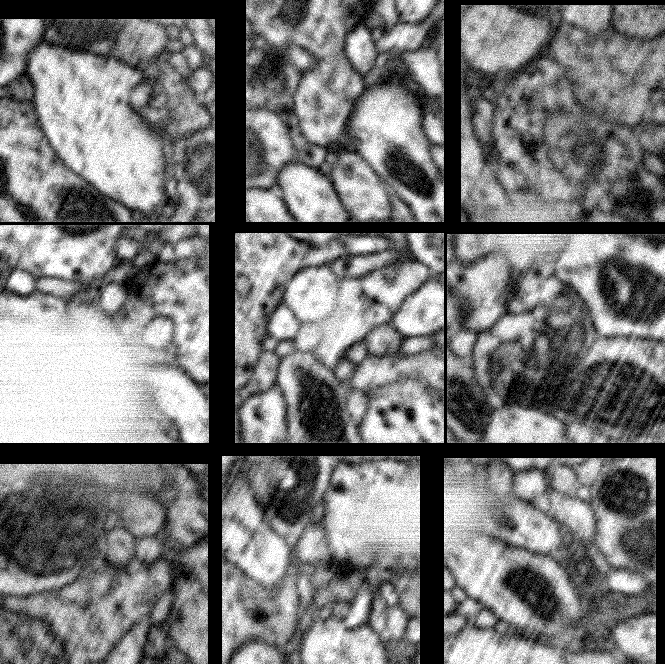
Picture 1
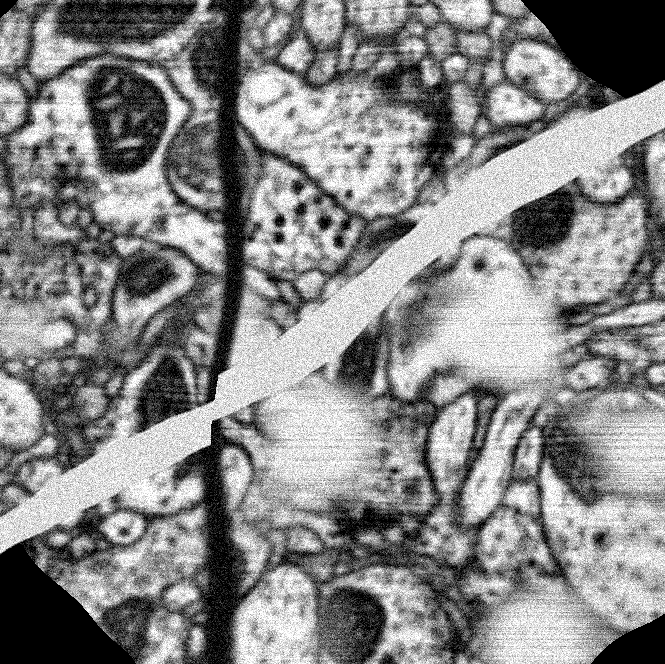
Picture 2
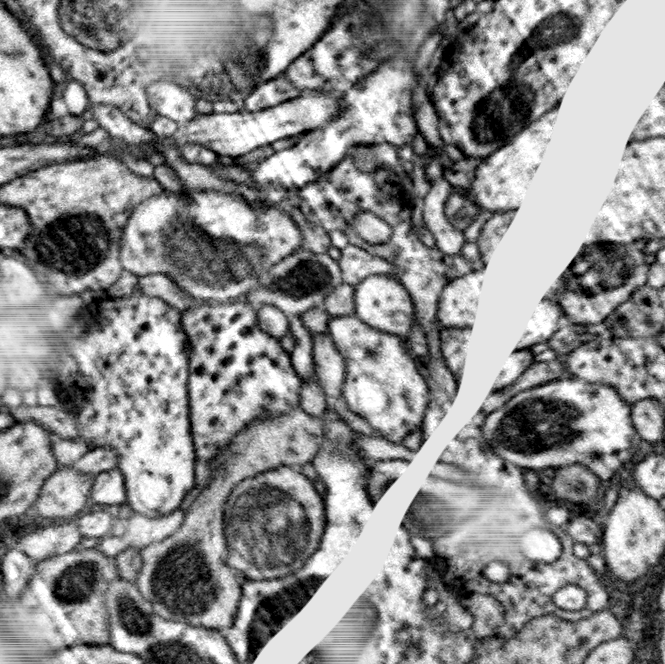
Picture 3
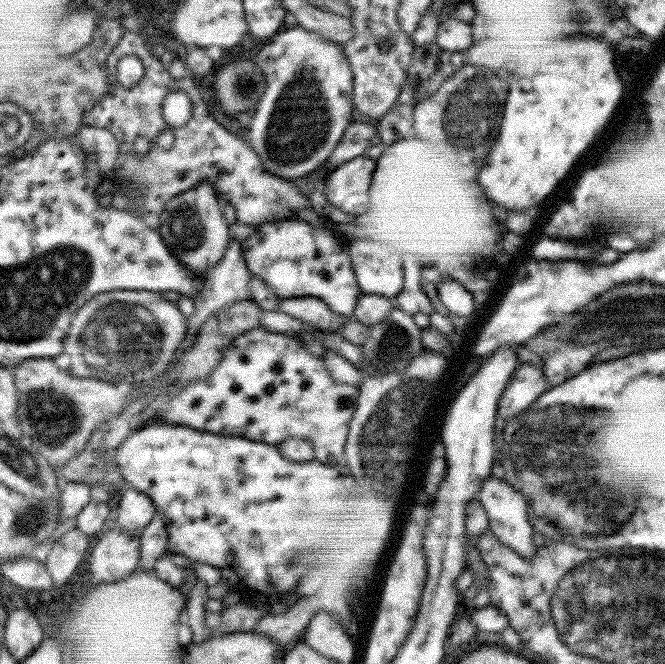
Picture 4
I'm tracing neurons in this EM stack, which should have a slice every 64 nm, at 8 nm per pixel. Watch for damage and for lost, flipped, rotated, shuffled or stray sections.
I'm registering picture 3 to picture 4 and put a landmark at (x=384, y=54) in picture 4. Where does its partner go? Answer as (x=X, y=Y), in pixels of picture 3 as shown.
(x=638, y=357)

